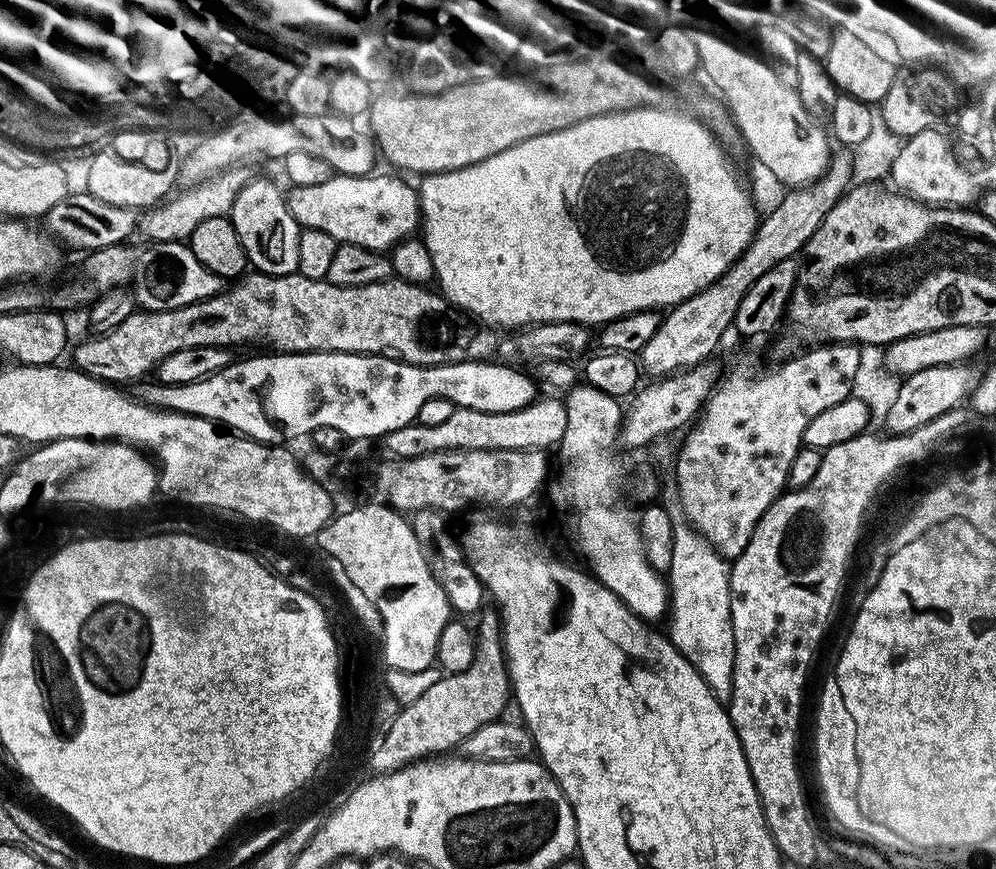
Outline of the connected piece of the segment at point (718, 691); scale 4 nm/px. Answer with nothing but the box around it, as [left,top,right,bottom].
[666,522,734,702]

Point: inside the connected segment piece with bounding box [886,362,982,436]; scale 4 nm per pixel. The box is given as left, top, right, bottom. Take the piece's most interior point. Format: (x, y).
(928, 394)

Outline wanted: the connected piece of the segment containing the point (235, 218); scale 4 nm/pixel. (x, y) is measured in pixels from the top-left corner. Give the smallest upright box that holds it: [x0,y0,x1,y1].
[230,179,301,276]

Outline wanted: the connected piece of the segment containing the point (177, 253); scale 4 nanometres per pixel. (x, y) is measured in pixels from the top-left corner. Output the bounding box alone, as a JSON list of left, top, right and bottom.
[56,240,226,311]

